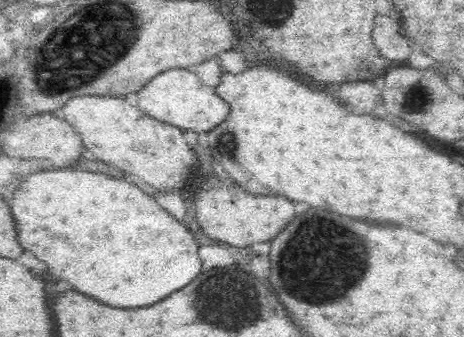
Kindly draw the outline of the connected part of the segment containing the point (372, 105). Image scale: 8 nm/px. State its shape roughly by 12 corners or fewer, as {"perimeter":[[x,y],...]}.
{"perimeter":[[373,81],[344,83],[336,98],[352,113],[380,110],[383,101]]}

